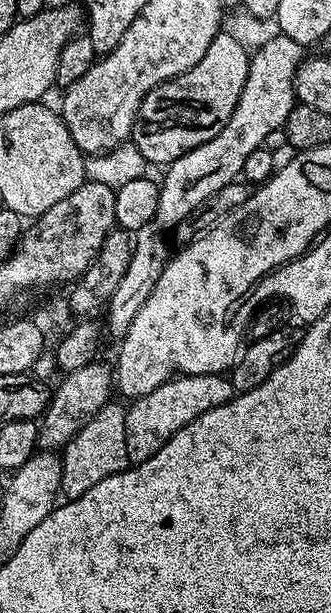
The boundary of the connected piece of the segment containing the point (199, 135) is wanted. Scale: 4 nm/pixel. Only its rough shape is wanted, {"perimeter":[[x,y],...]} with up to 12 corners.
{"perimeter":[[222,31],[142,99],[130,138],[171,165],[230,123],[250,49]]}

